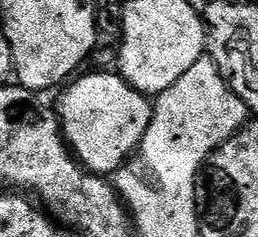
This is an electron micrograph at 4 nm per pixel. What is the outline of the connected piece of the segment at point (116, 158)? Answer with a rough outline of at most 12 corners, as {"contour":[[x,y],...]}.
{"contour":[[107,69],[59,99],[63,138],[89,171],[140,150],[153,103]]}

